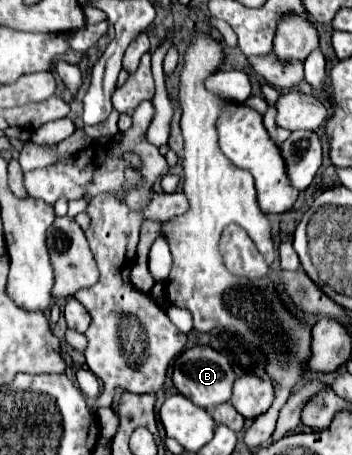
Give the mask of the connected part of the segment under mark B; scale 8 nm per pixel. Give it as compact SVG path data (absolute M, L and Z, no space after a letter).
M194 346L190 350L184 350L176 358L176 362L172 366L172 382L182 396L186 396L194 404L208 410L208 408L214 408L216 404L230 400L230 392L232 392L232 384L234 384L234 372L230 368L228 358L222 356L220 352L212 350L210 346Z

